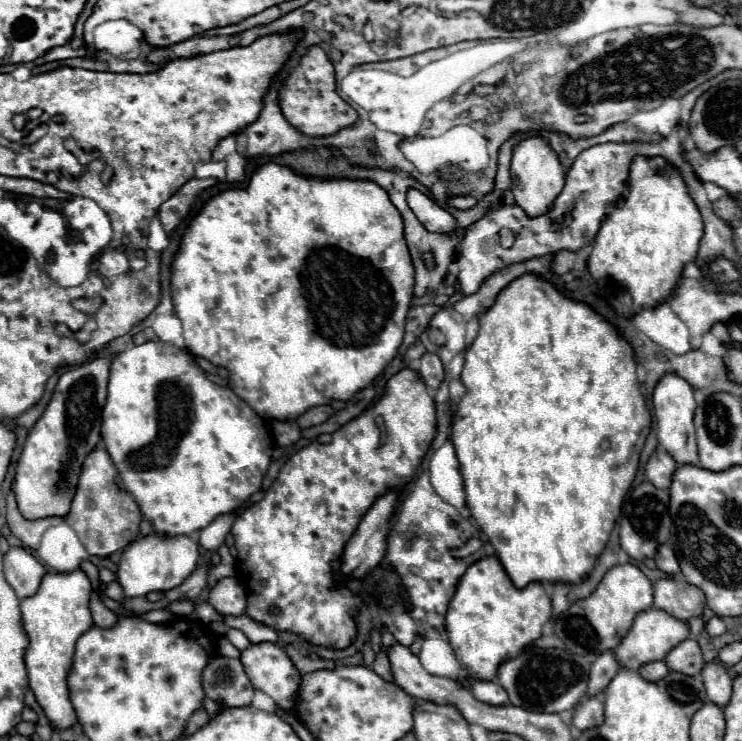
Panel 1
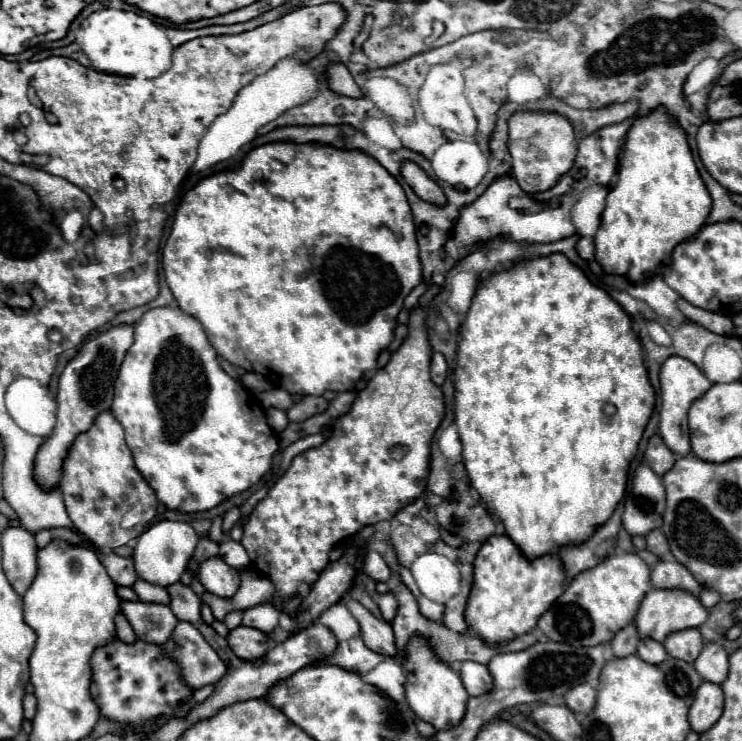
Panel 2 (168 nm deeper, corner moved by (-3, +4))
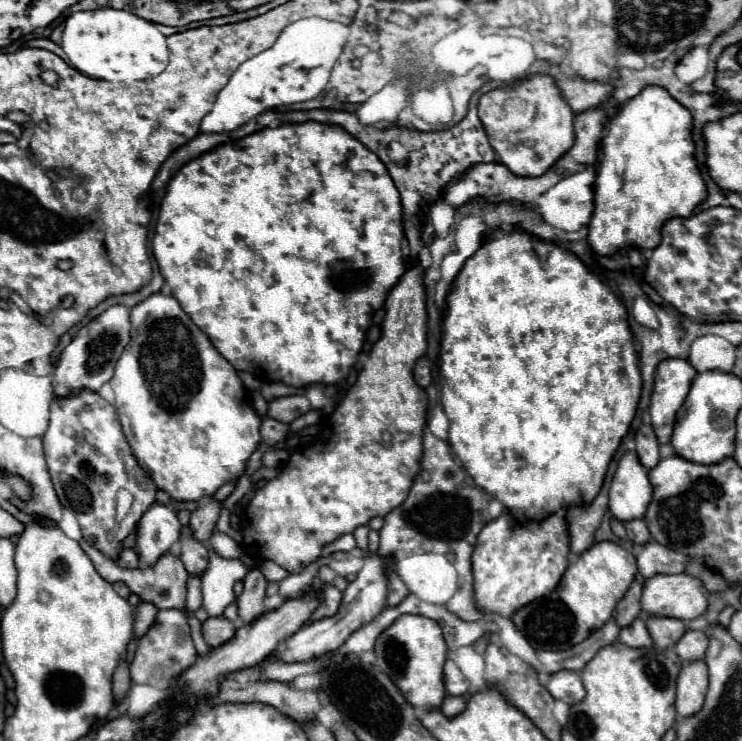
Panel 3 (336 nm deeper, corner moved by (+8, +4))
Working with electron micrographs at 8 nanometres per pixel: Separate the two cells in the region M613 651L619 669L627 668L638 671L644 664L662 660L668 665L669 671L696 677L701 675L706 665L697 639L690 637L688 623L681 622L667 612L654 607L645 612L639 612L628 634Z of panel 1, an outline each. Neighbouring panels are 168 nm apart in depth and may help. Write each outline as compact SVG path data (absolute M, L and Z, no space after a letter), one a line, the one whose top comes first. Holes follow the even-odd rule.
M652 607L645 612L639 612L628 634L620 641L618 647L613 650L614 656L619 664L619 669L627 668L638 671L644 664L658 660L663 661L671 650L676 648L680 642L688 639L688 637L690 637L688 623L681 622L681 620L670 616L667 612Z
M692 637L680 642L668 653L663 662L668 665L669 671L695 677L701 675L704 665L706 665L700 645L697 639Z

